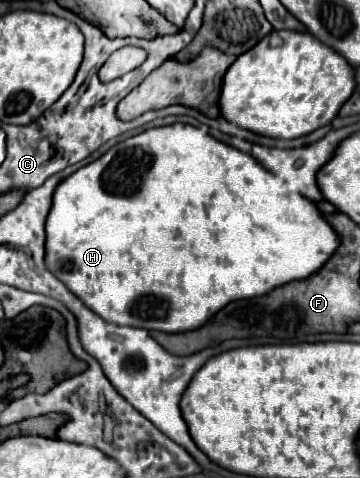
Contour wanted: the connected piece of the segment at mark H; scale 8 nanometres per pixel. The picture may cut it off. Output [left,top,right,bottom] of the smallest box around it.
[45,124,339,332]

